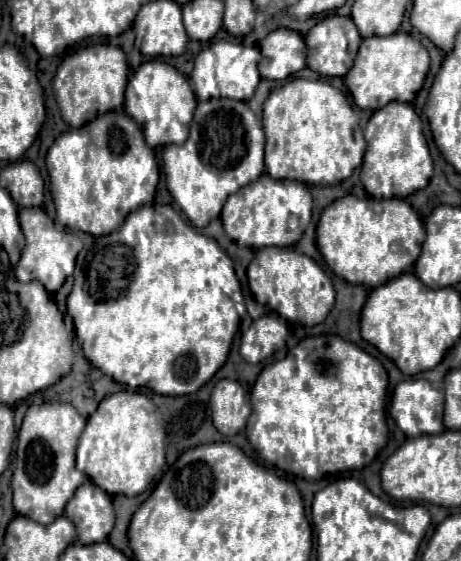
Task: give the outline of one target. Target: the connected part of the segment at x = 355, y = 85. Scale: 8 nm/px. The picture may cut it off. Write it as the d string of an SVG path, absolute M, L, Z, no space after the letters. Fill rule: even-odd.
M395 32L391 36L371 36L361 42L357 58L345 76L345 84L359 108L379 110L393 100L413 102L415 94L423 86L427 70L429 52L413 36L405 32Z

